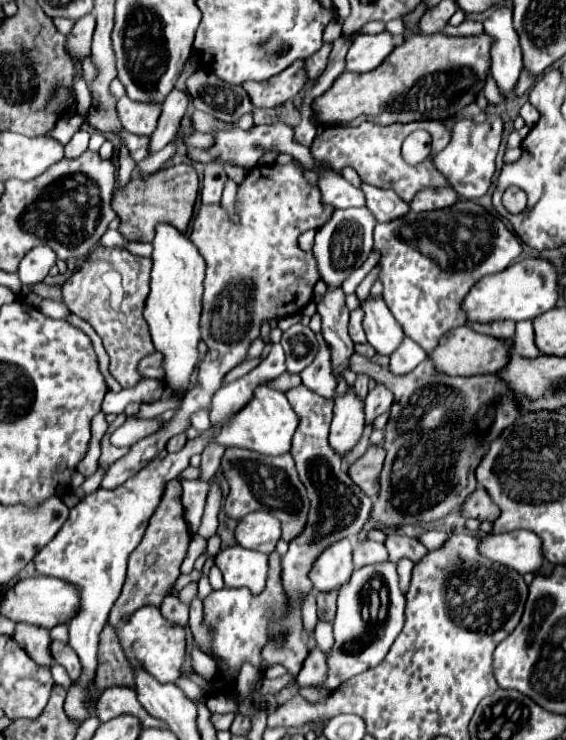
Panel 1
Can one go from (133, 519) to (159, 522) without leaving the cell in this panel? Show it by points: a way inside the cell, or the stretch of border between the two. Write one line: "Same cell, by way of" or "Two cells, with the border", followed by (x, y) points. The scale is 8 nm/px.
Two cells, with the border (118, 597), (122, 592), (127, 577), (127, 564), (130, 555), (142, 542), (150, 517), (156, 512), (160, 504), (165, 486), (172, 479), (181, 478)

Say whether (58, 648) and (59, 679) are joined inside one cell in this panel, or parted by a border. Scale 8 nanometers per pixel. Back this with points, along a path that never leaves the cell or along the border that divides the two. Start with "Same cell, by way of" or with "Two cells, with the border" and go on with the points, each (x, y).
Two cells, with the border (54, 663), (60, 664), (62, 667), (64, 667), (64, 669), (66, 669), (66, 671), (68, 672), (70, 679), (72, 679), (73, 682)

